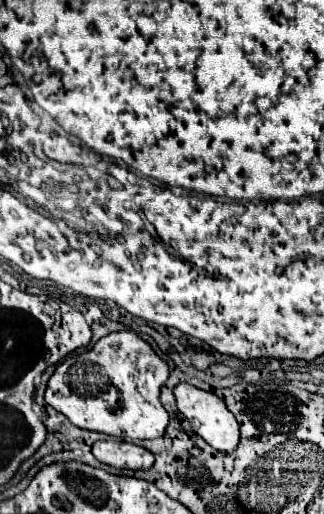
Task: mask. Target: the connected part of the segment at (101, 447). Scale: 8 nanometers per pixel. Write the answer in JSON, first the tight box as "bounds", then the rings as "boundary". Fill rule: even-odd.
{"bounds":[93,440,153,470],"boundary":[[[103,440],[93,444],[93,454],[99,462],[119,470],[149,470],[153,466],[153,454],[143,446],[131,442]]]}

